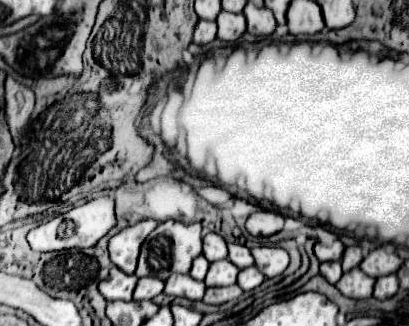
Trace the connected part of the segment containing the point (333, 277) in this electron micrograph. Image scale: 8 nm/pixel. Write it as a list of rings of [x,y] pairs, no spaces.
[[[329,261],[329,263],[321,263],[319,265],[319,271],[321,271],[321,275],[329,281],[329,283],[337,283],[339,281],[339,277],[343,275],[343,271],[341,271],[341,263],[339,261]]]

